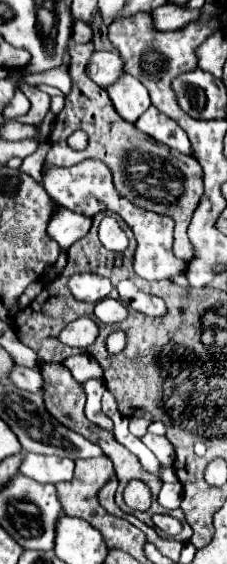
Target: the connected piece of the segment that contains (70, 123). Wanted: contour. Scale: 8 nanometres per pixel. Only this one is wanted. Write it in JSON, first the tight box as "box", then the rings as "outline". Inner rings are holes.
{"box":[45,44,203,262],"outline":[[[71,44],[71,94],[65,96],[65,108],[55,118],[55,128],[51,130],[51,150],[47,154],[45,164],[53,166],[73,166],[85,158],[99,158],[107,162],[107,166],[113,170],[115,186],[117,190],[133,200],[135,204],[143,206],[145,210],[153,210],[157,214],[167,214],[175,220],[175,242],[173,242],[173,254],[185,262],[193,258],[193,248],[187,238],[187,226],[193,216],[193,210],[199,204],[199,198],[203,194],[203,178],[201,178],[201,166],[195,158],[185,156],[177,150],[171,150],[165,144],[155,142],[147,134],[139,132],[133,124],[119,118],[119,114],[113,110],[113,104],[107,96],[107,92],[97,86],[85,72],[85,66],[93,54],[93,44]],[[83,130],[89,134],[89,144],[85,150],[77,152],[67,146],[67,138],[75,132]]]}

